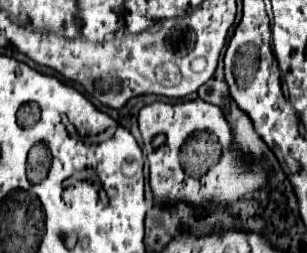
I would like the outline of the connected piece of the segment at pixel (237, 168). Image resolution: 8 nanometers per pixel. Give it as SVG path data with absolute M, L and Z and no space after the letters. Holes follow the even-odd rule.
M188 100L178 104L168 102L154 102L150 106L144 106L138 114L138 128L142 134L144 150L148 154L149 184L156 202L162 206L176 204L178 200L186 200L190 204L206 204L206 202L234 202L242 194L256 190L264 184L264 172L260 166L254 166L252 170L244 168L242 154L230 152L232 144L232 128L228 126L226 118L222 116L222 110L214 104L208 104L204 100ZM208 131L218 138L222 146L222 155L216 165L200 178L195 178L184 172L182 162L178 162L178 150L182 150L182 142L190 138L194 132ZM248 172L248 174L244 174Z

